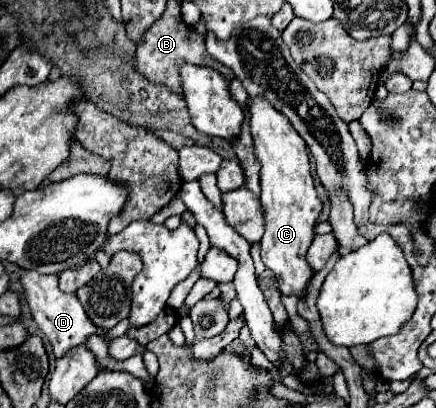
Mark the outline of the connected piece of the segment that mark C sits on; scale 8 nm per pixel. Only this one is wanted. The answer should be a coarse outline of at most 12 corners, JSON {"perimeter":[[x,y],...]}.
{"perimeter":[[250,101],[262,261],[304,299],[322,201],[304,139]]}

